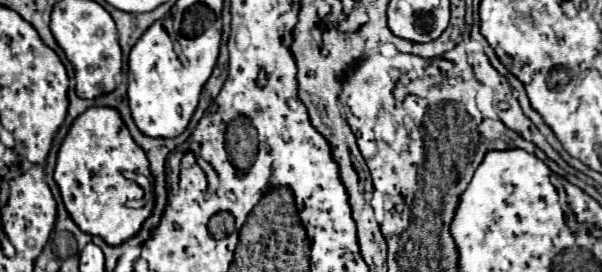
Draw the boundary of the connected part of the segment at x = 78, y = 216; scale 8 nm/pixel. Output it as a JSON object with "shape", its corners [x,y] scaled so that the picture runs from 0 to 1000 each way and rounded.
{"shape":[[[148,393],[135,415],[108,518],[101,526],[91,665],[101,695],[105,746],[118,805],[148,864],[171,871],[181,901],[201,901],[221,871],[241,798],[251,790],[257,724],[231,768],[214,768],[204,739],[204,629],[221,629],[241,643],[254,665],[248,636],[248,592],[238,548],[221,518],[214,474],[208,467],[201,423],[188,393]]]}

